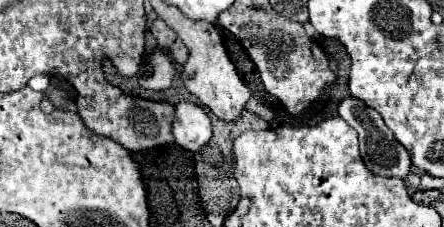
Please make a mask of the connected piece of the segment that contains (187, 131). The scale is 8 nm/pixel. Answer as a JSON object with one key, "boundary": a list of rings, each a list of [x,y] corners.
{"boundary":[[[179,102],[175,106],[173,136],[181,148],[197,152],[209,142],[211,134],[213,134],[213,126],[203,106],[193,102]]]}

